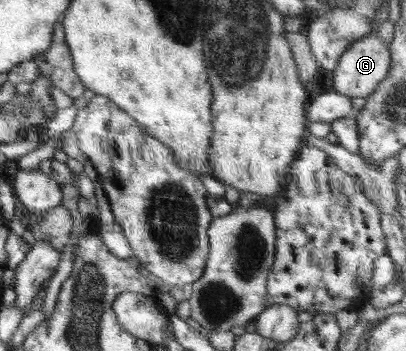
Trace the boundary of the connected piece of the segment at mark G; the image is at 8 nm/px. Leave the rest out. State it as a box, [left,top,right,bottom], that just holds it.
[334,32,390,97]

